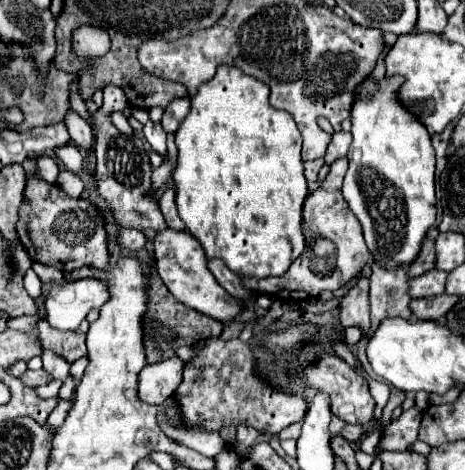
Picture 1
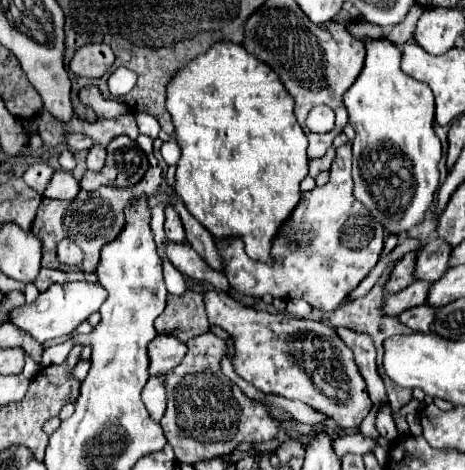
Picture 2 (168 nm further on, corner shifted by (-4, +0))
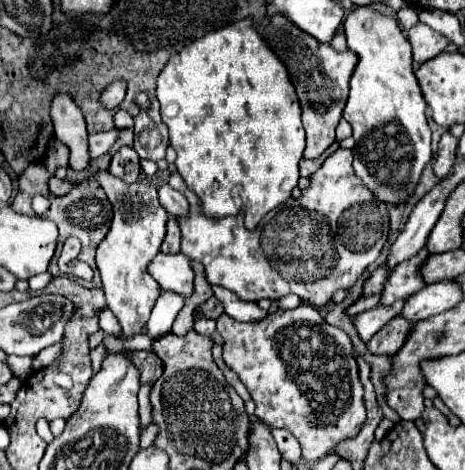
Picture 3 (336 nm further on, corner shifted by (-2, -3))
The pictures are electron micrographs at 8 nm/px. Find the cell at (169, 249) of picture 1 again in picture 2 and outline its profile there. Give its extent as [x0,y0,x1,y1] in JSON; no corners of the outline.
[204,290,372,430]

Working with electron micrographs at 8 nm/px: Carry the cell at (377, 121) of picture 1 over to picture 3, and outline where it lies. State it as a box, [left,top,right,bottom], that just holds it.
[344,7,432,207]

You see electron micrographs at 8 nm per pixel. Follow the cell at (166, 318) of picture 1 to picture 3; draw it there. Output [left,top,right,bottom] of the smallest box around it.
[194,295,224,319]

